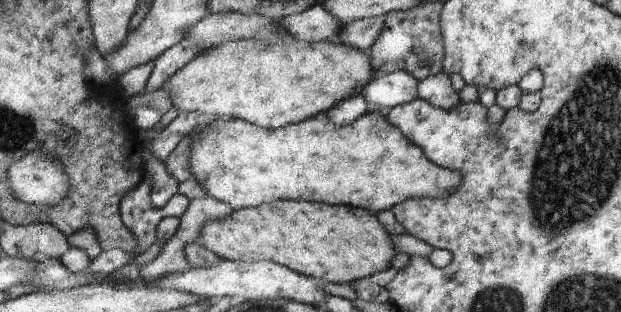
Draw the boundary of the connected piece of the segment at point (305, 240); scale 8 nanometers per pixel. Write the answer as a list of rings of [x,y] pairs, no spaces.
[[[276,201],[276,205],[240,208],[224,220],[210,221],[199,229],[198,240],[203,246],[213,250],[220,259],[238,262],[272,261],[274,264],[286,265],[296,273],[310,277],[320,277],[322,283],[345,284],[352,281],[368,280],[373,274],[385,271],[396,256],[395,245],[391,235],[383,227],[376,213],[372,215],[366,209],[358,207],[330,207],[326,203],[304,203],[304,201]]]

